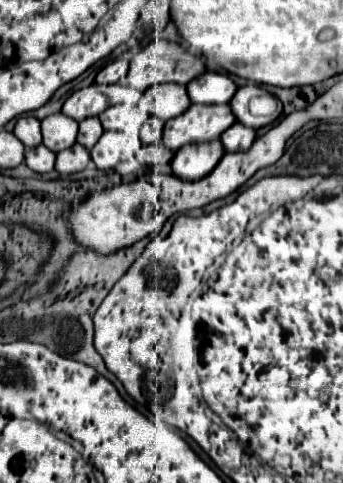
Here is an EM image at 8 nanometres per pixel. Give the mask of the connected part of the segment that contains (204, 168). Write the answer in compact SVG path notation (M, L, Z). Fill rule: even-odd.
M203 142L197 146L183 146L175 152L171 170L181 180L201 180L205 174L209 174L221 156L225 154L221 142Z

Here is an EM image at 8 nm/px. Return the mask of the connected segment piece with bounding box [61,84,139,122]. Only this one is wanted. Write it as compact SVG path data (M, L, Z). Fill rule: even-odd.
M91 84L87 88L81 88L77 92L73 92L61 112L67 114L69 118L81 122L89 116L99 116L103 110L107 110L109 106L115 104L135 104L139 100L139 92L121 84L111 84L111 86L99 86L99 84Z

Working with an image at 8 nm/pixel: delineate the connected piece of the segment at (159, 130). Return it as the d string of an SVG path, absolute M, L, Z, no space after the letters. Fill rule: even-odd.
M149 118L141 128L141 140L145 144L159 144L163 134L163 122L159 118Z

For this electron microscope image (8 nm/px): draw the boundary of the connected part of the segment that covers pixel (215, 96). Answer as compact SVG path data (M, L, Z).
M205 72L193 78L193 82L187 84L187 90L193 104L227 104L233 98L237 86L225 74Z

